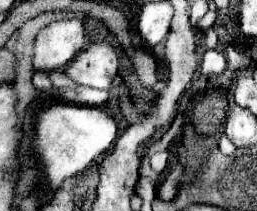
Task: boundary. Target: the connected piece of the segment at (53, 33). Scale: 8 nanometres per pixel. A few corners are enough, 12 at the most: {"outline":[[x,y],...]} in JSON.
{"outline":[[80,20],[52,22],[34,44],[34,68],[58,70],[84,50]]}

